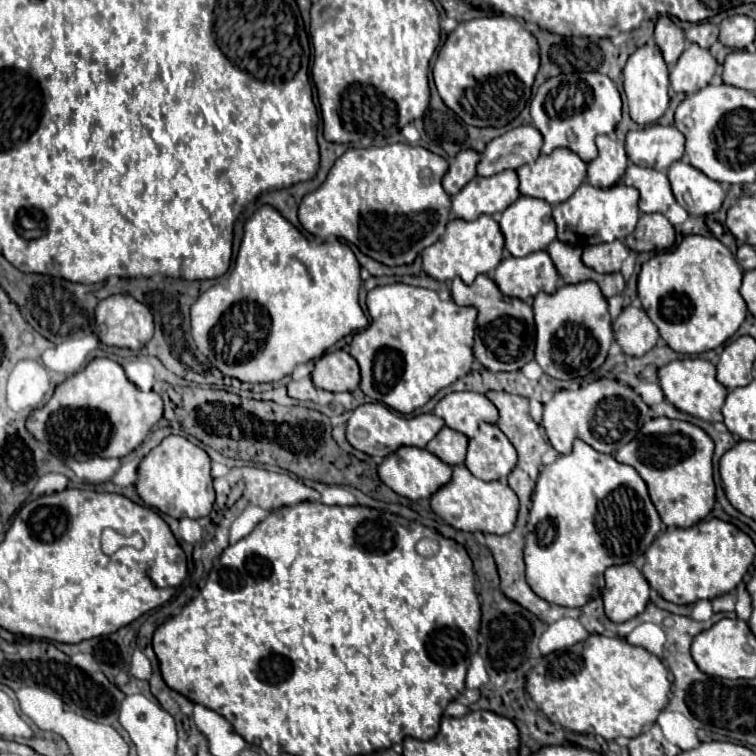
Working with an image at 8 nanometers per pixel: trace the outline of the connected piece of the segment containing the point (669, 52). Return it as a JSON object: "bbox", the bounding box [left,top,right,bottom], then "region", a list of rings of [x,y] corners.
{"bbox":[655,17,685,65],"region":[[[659,17],[655,23],[655,43],[661,47],[665,63],[673,65],[685,51],[685,33],[669,17]]]}

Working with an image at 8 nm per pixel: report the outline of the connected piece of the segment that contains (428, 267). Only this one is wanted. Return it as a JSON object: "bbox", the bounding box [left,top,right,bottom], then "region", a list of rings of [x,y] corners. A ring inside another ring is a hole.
{"bbox":[421,215,505,285],"region":[[[481,215],[475,221],[463,221],[463,219],[453,219],[449,221],[445,235],[427,247],[421,257],[423,257],[423,269],[429,277],[437,281],[451,281],[453,277],[461,277],[463,283],[471,285],[477,275],[493,271],[505,251],[505,237],[501,233],[499,223],[491,215]]]}

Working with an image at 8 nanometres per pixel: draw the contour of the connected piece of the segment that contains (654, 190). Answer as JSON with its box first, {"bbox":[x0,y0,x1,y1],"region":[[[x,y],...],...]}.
{"bbox":[623,165,675,213],"region":[[[629,165],[623,177],[623,183],[635,187],[641,193],[639,209],[643,213],[665,213],[669,205],[675,203],[669,179],[661,171]]]}

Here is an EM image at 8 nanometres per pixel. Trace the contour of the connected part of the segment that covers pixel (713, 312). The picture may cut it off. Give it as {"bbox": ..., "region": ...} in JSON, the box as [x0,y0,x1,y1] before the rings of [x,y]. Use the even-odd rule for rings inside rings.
{"bbox":[637,235,747,355],"region":[[[689,235],[675,249],[643,263],[637,289],[643,309],[667,345],[683,355],[699,355],[723,345],[743,323],[747,307],[739,295],[741,275],[735,257],[719,239]]]}

